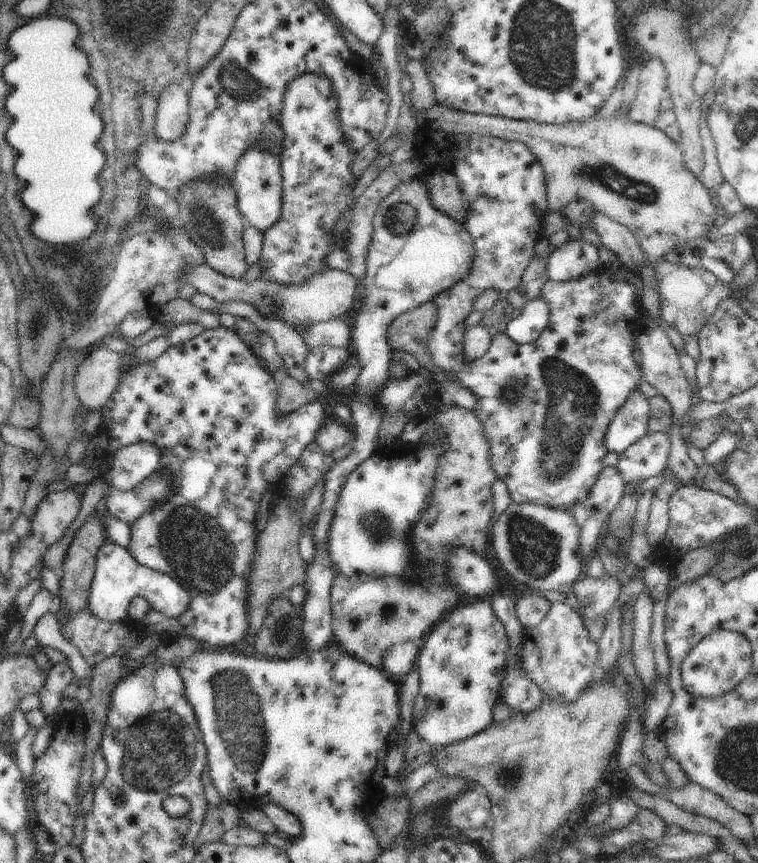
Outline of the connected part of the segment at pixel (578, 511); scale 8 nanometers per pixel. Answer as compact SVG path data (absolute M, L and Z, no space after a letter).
M606 467L591 488L587 499L570 511L582 530L579 553L585 560L589 560L595 553L599 534L604 530L612 511L618 506L625 483L620 470Z

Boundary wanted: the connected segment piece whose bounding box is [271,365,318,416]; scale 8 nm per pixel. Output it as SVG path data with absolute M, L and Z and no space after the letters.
M280 365L271 375L278 387L277 403L280 416L294 412L301 406L317 400L318 395L313 388L306 387L292 378L283 365Z

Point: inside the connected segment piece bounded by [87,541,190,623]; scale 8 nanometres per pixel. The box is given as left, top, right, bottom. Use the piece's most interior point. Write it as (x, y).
(119, 577)

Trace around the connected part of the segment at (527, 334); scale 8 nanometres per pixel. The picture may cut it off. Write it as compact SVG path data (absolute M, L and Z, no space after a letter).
M540 296L540 298L528 302L518 317L510 320L504 332L508 333L514 342L526 344L534 341L542 334L548 321L549 308L547 302Z

